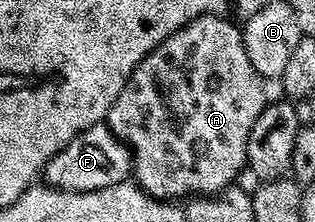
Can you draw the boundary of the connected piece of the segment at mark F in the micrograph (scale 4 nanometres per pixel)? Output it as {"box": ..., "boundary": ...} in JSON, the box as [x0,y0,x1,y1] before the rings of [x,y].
{"box":[40,122,134,192],"boundary":[[[103,122],[72,138],[64,150],[57,152],[47,162],[40,176],[49,187],[60,192],[95,192],[127,183],[131,179],[133,166],[134,157],[130,154],[130,147],[111,130],[109,124]]]}

